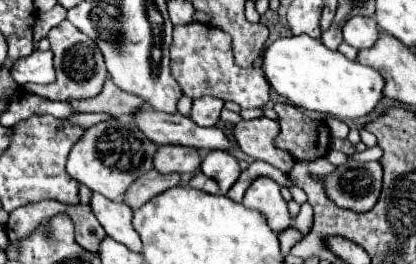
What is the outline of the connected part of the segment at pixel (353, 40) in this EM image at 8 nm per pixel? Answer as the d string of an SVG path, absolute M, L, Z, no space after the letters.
M355 16L351 18L345 28L343 28L343 38L349 46L357 48L357 50L367 50L371 48L377 38L379 38L379 26L375 22L375 18L367 18L367 16Z

